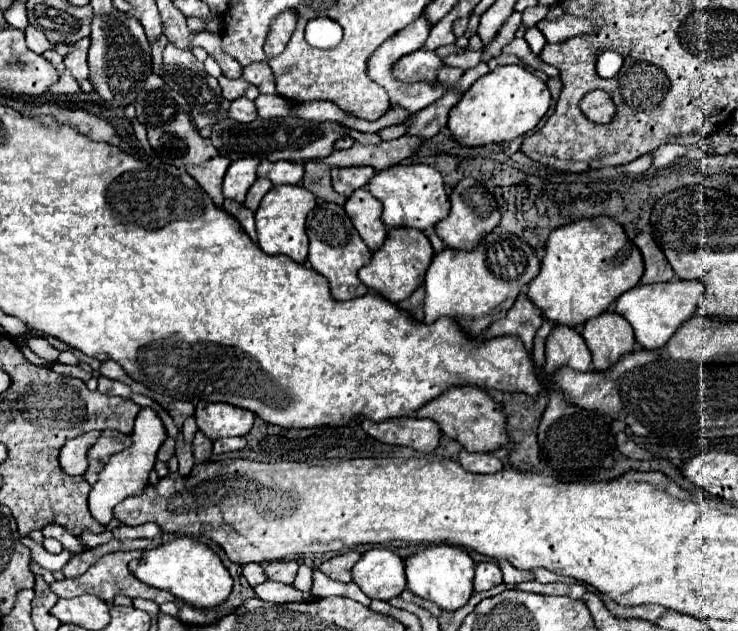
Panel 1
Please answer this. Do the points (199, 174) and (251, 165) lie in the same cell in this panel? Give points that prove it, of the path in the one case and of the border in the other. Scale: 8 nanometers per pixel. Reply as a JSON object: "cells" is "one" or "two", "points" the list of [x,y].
{"cells":"two","points":[[226,199],[224,197],[224,194],[222,193],[222,185],[224,182],[225,174],[227,173],[229,166],[232,164],[232,161]]}

